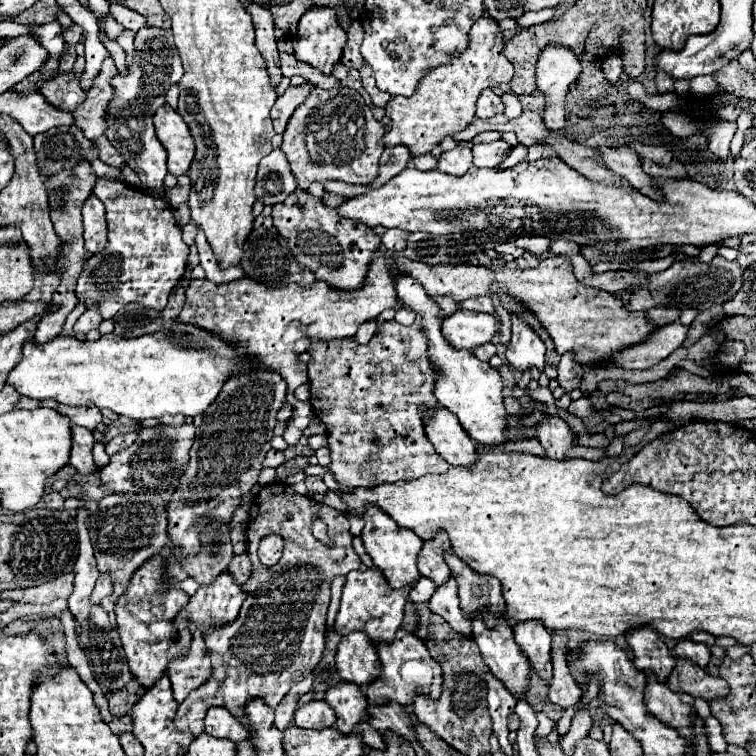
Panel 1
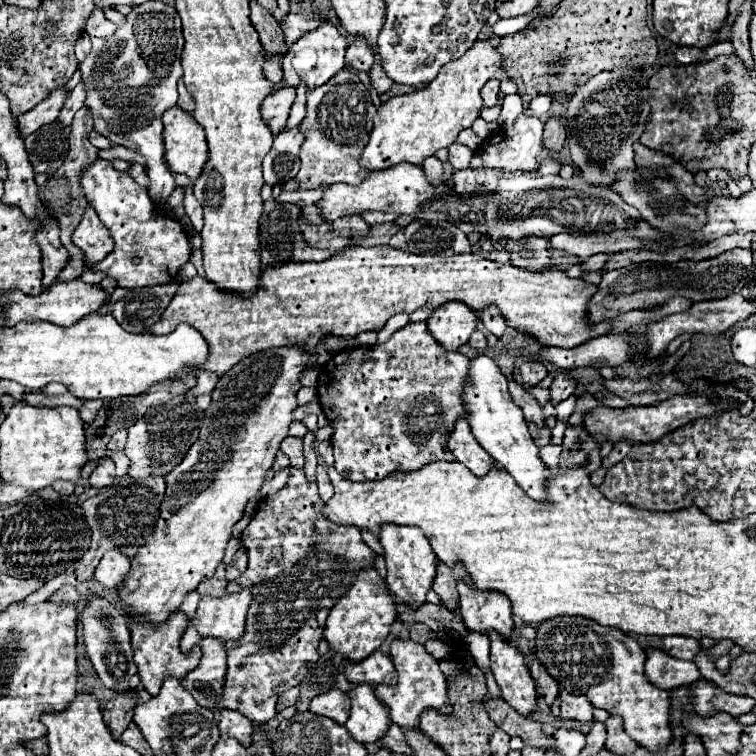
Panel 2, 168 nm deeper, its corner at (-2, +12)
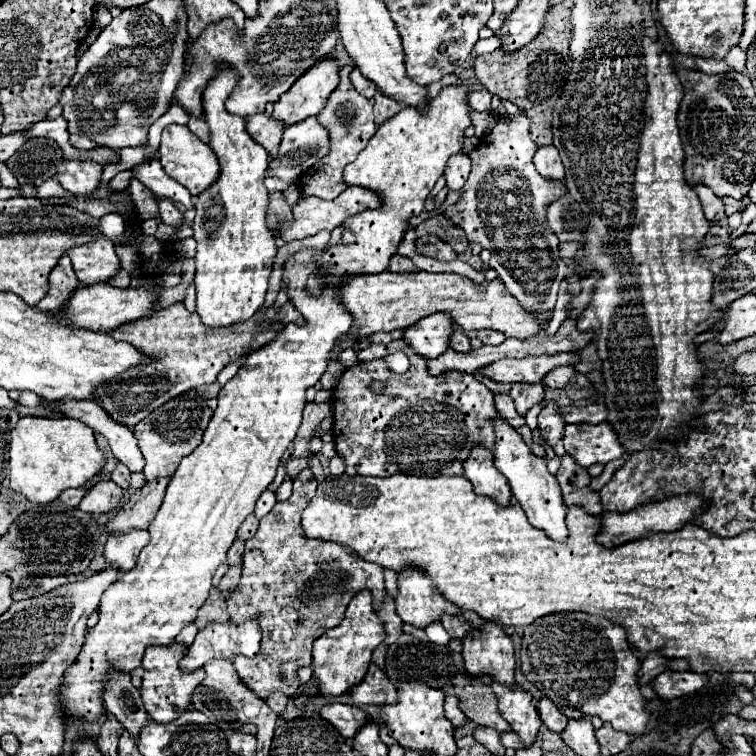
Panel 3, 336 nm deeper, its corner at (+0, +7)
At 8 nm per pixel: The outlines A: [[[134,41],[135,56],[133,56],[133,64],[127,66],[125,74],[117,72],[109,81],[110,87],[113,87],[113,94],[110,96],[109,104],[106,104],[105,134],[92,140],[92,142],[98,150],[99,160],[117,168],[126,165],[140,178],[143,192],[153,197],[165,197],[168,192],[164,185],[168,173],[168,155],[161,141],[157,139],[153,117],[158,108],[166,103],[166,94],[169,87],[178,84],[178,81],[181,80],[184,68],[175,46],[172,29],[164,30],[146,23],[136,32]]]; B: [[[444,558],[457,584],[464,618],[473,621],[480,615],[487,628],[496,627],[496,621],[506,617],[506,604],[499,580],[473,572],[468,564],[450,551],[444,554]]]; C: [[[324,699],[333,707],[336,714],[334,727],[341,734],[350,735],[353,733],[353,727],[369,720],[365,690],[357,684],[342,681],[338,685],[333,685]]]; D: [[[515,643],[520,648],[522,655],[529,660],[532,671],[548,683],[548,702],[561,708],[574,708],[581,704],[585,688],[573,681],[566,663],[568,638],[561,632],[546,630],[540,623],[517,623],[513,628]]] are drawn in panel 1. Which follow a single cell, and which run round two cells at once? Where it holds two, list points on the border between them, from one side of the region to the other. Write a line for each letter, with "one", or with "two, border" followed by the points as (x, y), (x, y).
A: two, border (103, 135), (122, 157), (125, 164)
B: one
C: one
D: two, border (550, 631), (551, 679), (549, 683)

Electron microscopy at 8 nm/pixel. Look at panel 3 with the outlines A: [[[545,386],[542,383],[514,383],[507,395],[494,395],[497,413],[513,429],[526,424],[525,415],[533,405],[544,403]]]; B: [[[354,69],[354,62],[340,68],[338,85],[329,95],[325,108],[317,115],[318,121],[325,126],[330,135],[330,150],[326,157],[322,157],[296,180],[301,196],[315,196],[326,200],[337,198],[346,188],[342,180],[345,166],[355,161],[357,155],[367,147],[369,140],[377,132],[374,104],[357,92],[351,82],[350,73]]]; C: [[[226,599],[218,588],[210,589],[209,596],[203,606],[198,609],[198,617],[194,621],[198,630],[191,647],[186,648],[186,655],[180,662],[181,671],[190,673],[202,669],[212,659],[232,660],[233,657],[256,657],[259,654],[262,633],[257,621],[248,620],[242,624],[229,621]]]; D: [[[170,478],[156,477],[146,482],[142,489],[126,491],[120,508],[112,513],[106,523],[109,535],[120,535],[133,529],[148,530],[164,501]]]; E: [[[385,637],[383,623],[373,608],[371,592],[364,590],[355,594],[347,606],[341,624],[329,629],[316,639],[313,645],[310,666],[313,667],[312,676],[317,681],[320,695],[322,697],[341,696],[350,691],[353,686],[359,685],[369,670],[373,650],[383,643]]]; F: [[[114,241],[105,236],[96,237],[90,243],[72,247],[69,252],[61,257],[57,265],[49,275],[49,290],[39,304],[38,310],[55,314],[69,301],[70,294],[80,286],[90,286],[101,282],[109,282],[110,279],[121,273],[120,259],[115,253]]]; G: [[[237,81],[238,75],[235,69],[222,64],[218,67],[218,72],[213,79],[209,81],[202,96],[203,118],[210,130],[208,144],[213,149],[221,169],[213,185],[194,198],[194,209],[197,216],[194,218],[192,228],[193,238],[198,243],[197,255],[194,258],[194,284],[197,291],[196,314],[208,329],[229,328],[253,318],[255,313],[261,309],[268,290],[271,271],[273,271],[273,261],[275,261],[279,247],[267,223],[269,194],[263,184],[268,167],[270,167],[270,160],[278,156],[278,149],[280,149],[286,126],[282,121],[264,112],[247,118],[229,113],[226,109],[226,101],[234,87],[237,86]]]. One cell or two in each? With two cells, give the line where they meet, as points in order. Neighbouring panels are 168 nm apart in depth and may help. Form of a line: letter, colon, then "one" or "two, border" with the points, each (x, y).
A: two, border (509, 394), (514, 404), (514, 409), (524, 417)
B: one
C: two, border (228, 621), (224, 623), (209, 622), (198, 630)
D: one
E: one
F: two, border (67, 254), (72, 264), (74, 275), (80, 285)
G: two, border (246, 118), (246, 132), (264, 149), (268, 154), (269, 160)

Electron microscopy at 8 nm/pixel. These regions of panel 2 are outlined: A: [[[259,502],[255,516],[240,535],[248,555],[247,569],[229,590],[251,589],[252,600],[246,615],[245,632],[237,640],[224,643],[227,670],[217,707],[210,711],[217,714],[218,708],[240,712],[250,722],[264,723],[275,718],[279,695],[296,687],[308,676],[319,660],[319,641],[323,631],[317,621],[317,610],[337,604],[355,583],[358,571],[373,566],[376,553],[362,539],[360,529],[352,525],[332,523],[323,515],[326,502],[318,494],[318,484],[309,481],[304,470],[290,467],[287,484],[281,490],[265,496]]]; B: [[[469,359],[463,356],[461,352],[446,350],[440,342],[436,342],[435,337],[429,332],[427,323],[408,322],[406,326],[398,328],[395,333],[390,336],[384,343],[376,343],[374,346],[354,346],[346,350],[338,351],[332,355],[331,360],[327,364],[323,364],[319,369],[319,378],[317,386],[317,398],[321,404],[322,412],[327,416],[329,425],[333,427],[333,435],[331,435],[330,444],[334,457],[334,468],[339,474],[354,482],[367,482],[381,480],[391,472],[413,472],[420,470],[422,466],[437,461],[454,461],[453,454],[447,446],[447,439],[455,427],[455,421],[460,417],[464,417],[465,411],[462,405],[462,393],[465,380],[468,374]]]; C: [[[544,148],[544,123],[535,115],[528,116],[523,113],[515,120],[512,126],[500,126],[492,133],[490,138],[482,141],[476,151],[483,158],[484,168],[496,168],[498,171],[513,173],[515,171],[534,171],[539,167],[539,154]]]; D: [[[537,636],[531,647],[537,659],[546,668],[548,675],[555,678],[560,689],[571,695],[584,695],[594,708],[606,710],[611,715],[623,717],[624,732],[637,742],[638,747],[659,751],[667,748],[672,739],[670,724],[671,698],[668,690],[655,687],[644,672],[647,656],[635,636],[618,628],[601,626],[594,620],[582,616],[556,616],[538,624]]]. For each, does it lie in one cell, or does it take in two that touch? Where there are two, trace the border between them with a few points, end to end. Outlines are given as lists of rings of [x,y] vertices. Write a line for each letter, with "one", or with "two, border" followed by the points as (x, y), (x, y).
A: one
B: one
C: one
D: one

